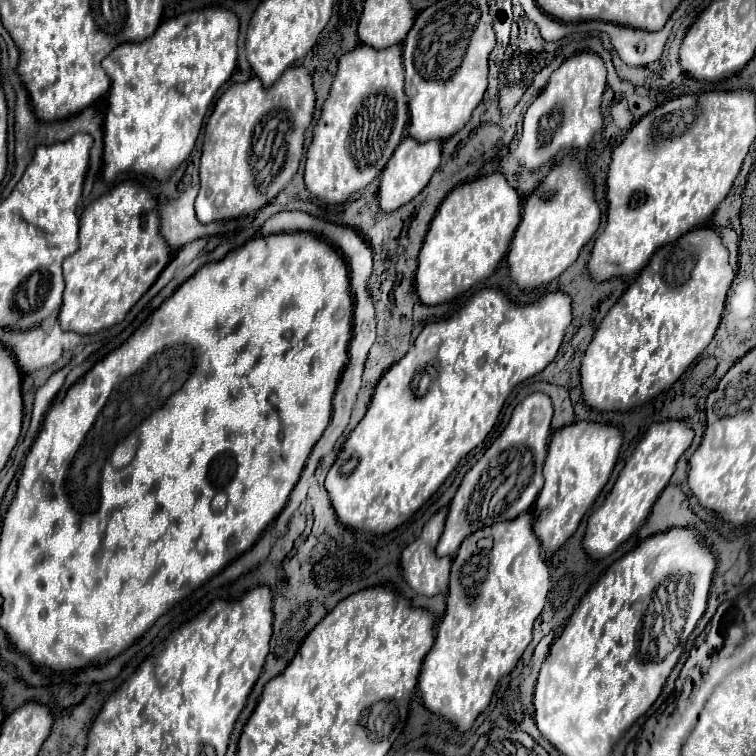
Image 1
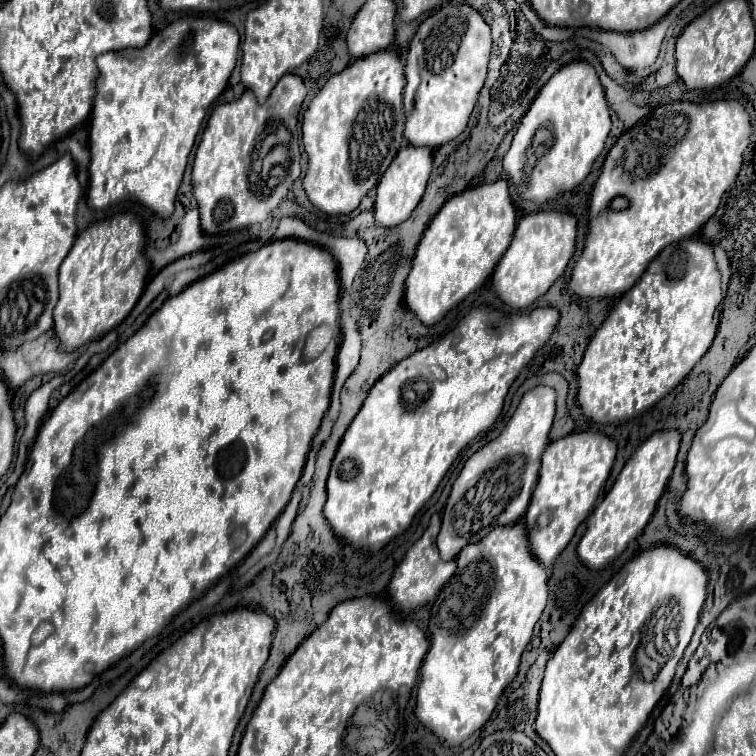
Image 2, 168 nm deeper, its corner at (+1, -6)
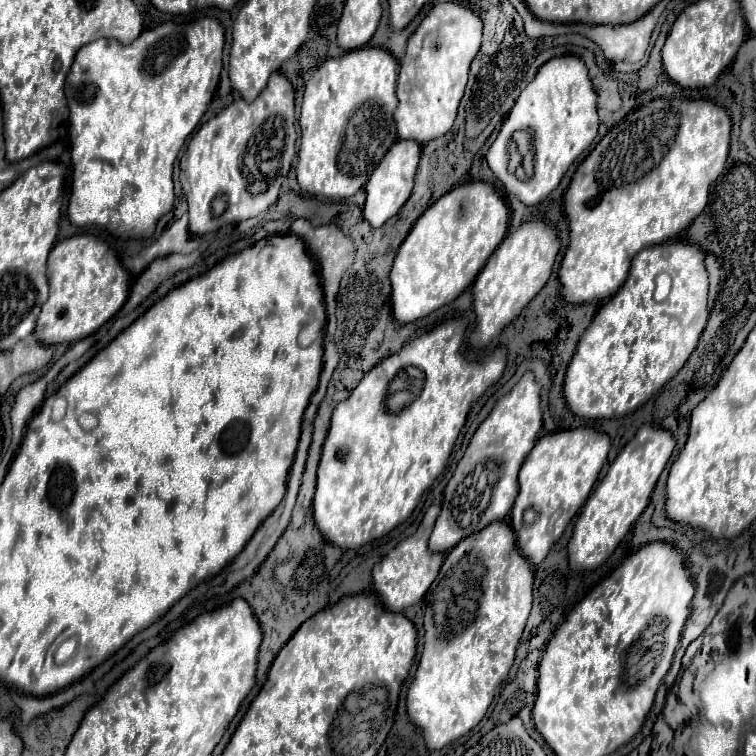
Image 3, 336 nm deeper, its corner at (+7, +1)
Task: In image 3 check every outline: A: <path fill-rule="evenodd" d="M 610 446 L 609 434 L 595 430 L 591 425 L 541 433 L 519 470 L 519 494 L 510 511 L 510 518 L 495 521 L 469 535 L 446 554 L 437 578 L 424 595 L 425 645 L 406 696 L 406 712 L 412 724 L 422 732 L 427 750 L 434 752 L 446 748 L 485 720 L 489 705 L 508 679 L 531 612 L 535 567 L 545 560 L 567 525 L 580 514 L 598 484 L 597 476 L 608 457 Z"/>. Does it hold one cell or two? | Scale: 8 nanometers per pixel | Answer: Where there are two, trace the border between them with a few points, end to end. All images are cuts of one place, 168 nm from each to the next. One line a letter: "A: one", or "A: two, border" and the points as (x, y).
A: two, border (508, 519), (515, 533), (515, 545), (534, 567)

